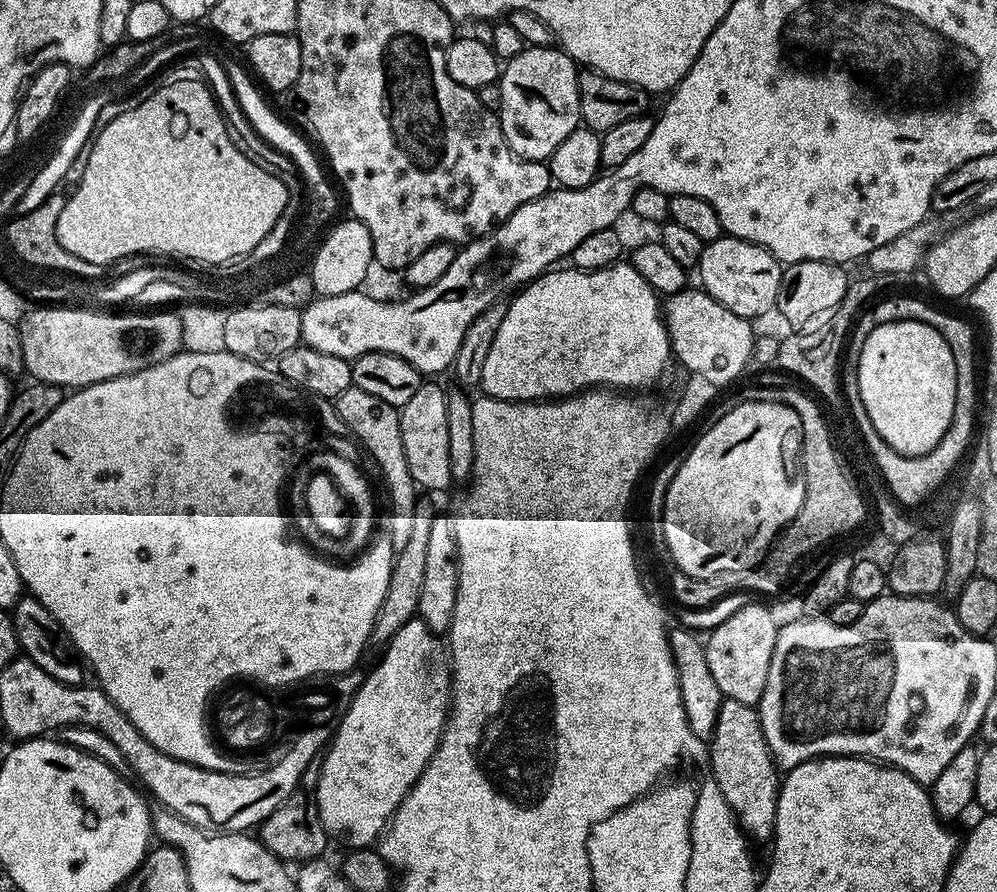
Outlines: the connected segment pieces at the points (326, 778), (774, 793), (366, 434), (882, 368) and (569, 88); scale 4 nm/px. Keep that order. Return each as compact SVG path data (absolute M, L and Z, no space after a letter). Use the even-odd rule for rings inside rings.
M418 618L406 622L406 626L402 626L402 630L398 630L398 634L394 634L394 638L388 641L383 649L384 657L376 664L376 669L365 675L362 686L357 690L356 695L347 701L346 707L343 709L342 715L339 717L336 732L331 733L330 743L327 745L326 751L320 760L320 777L316 783L315 798L316 809L320 815L320 821L324 827L324 831L328 833L333 841L341 840L344 844L349 844L349 849L373 847L384 835L384 829L388 826L388 821L392 815L398 810L398 806L406 798L406 794L416 785L418 778L426 770L426 766L430 762L430 758L434 754L434 750L438 750L440 739L444 733L444 726L448 723L450 715L450 705L452 702L452 669L450 667L450 653L446 647L445 641L441 639L435 632L430 629Z
M733 700L722 702L722 706L718 710L718 722L714 726L714 734L708 744L708 762L714 782L718 786L718 790L722 790L722 798L726 798L740 831L749 841L771 841L776 835L776 807L782 776L778 771L776 761L772 758L770 746L766 742L759 711L753 705Z
M355 386L342 390L342 394L335 398L334 407L340 420L346 422L349 433L364 443L365 450L372 455L373 462L380 467L380 472L388 483L388 496L392 499L390 547L393 553L401 552L410 538L410 518L414 514L414 506L418 503L418 486L412 481L410 466L406 466L406 450L402 450L400 409L390 402L382 402L382 398L377 398L366 390L358 390Z
M894 322L878 326L865 340L858 362L858 390L862 406L874 426L874 430L898 454L903 456L924 456L946 434L954 418L956 401L956 367L954 354L946 346L946 338L928 324L922 322Z
M559 47L529 48L503 65L499 78L502 102L498 109L502 134L515 156L547 161L575 129L581 127L578 65Z

